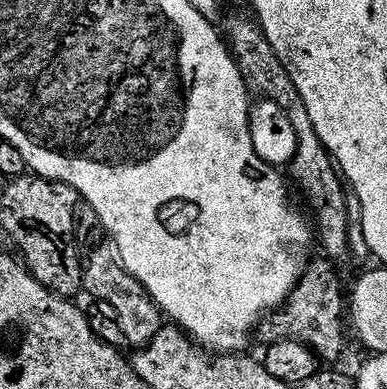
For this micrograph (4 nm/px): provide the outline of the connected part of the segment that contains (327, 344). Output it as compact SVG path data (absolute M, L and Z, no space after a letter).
M325 257L311 258L302 269L302 276L290 291L290 296L281 307L269 312L258 320L256 335L269 345L287 339L288 342L300 342L317 356L319 360L338 359L342 355L342 346L346 343L346 331L342 328L344 319L344 287L334 272L335 264Z

